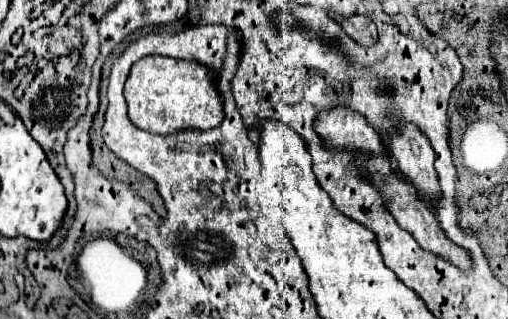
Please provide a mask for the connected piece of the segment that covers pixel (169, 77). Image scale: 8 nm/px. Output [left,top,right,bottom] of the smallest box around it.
[125,56,223,134]

